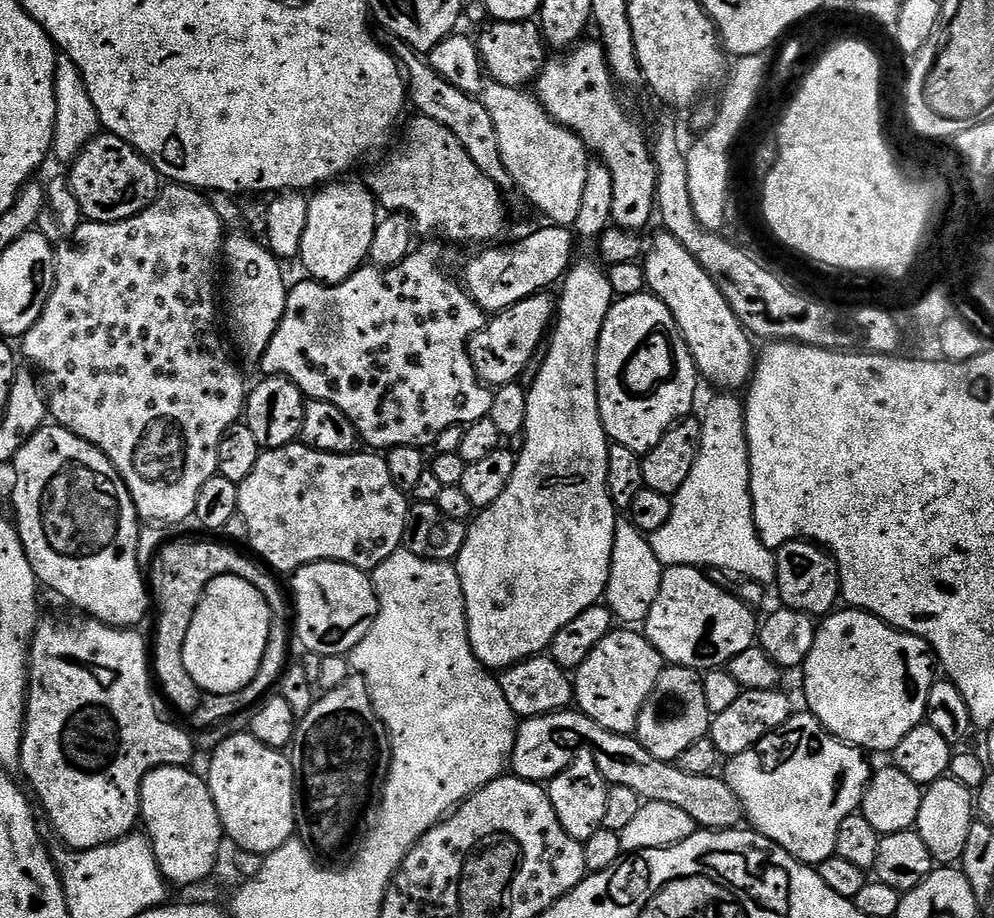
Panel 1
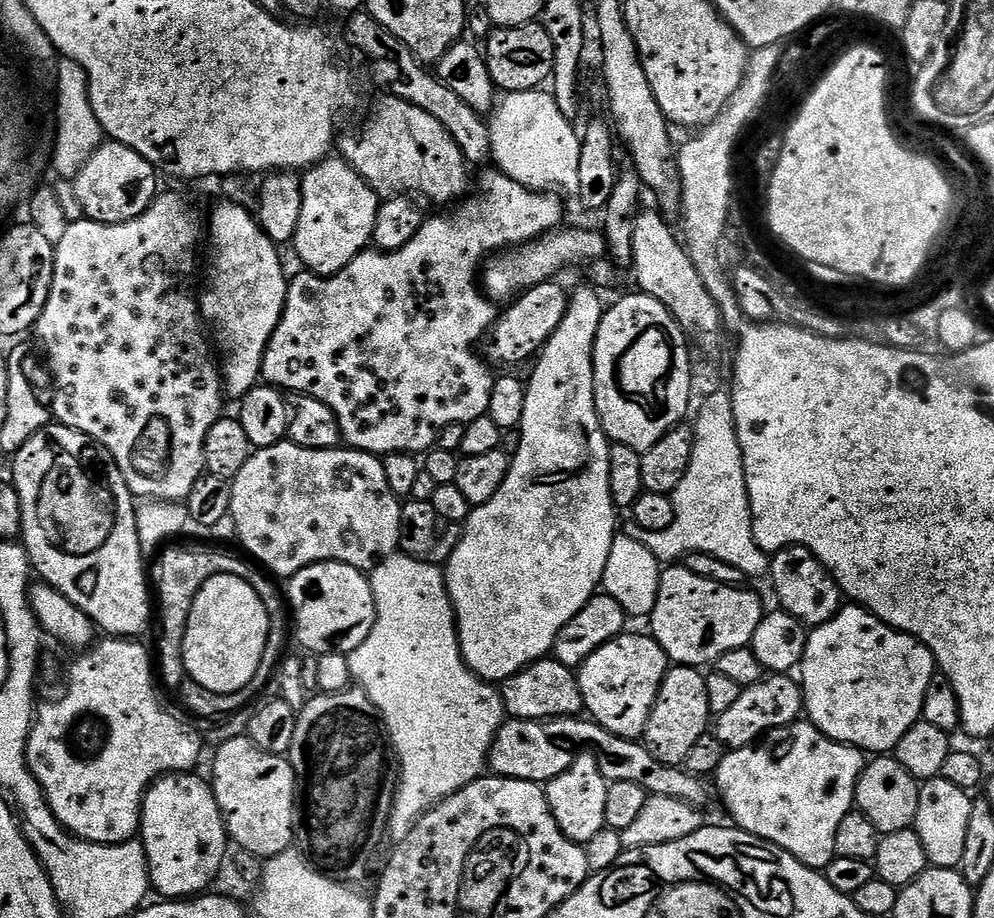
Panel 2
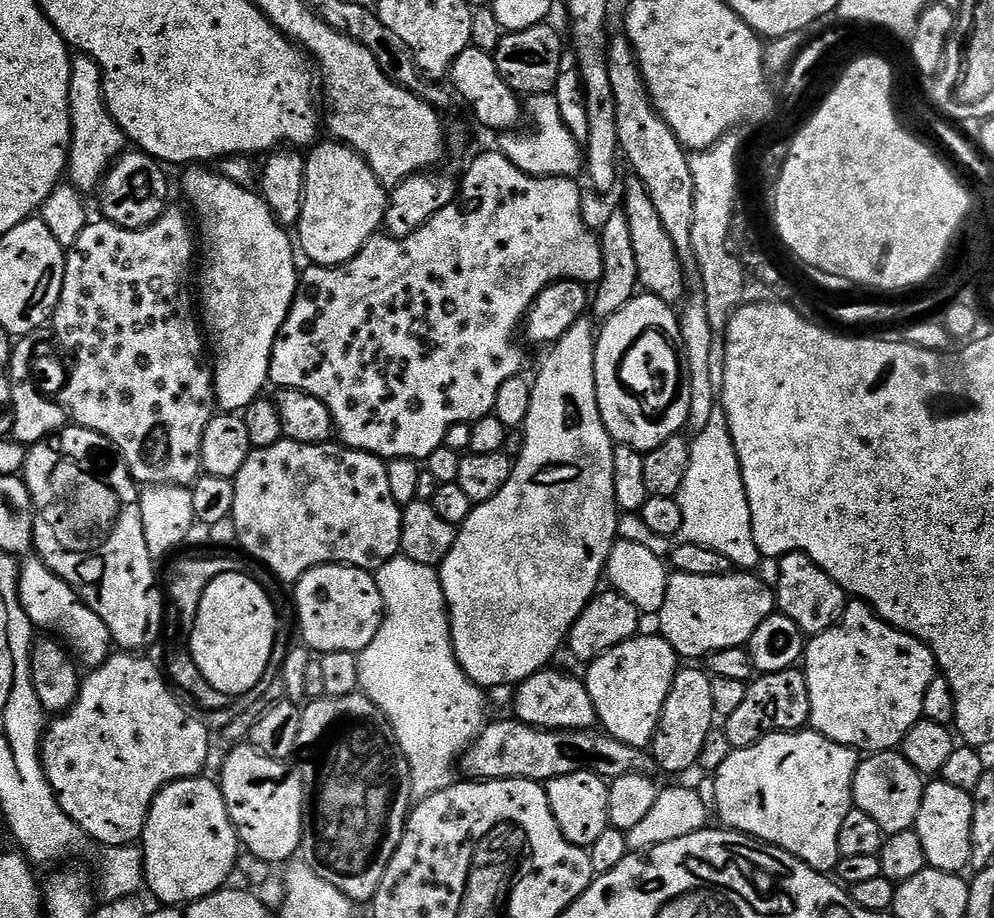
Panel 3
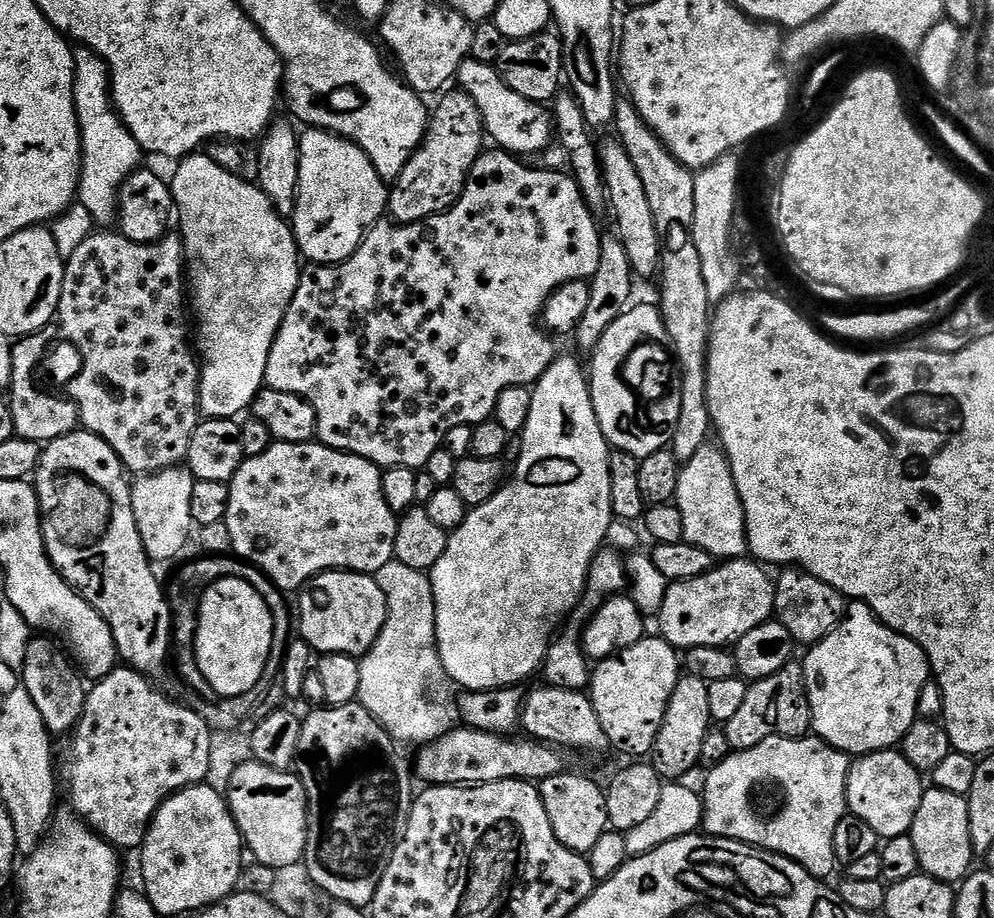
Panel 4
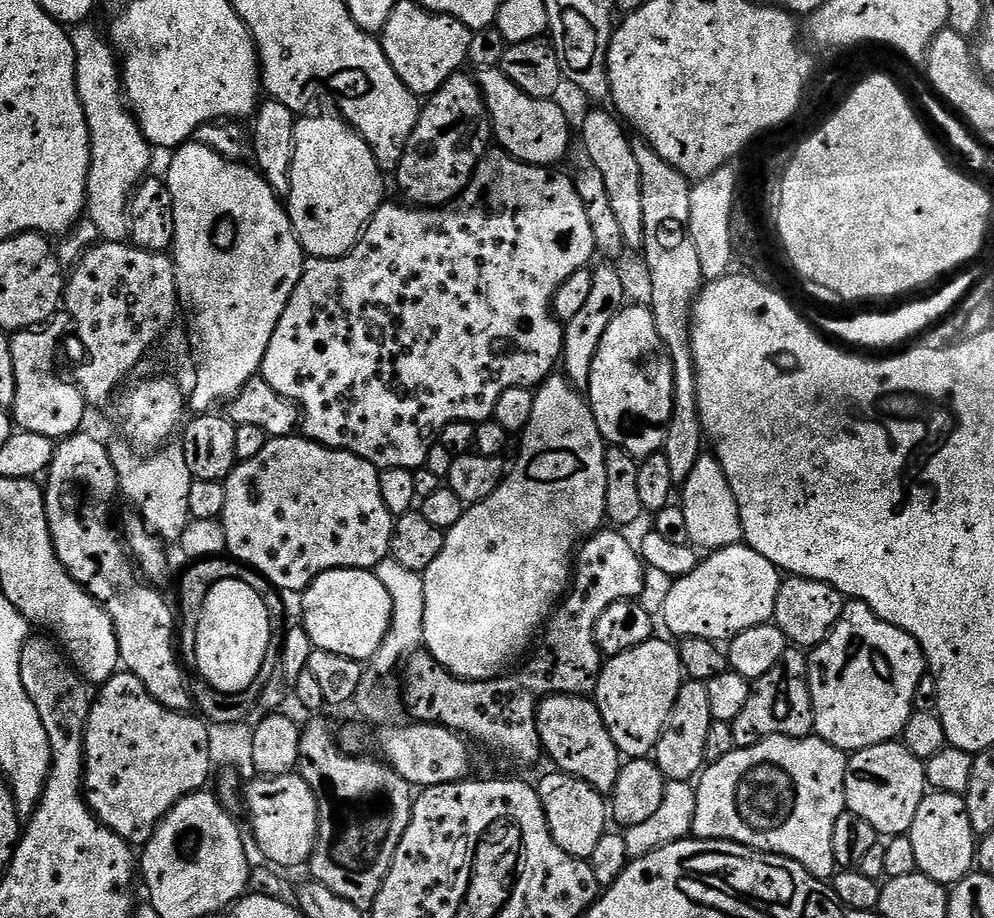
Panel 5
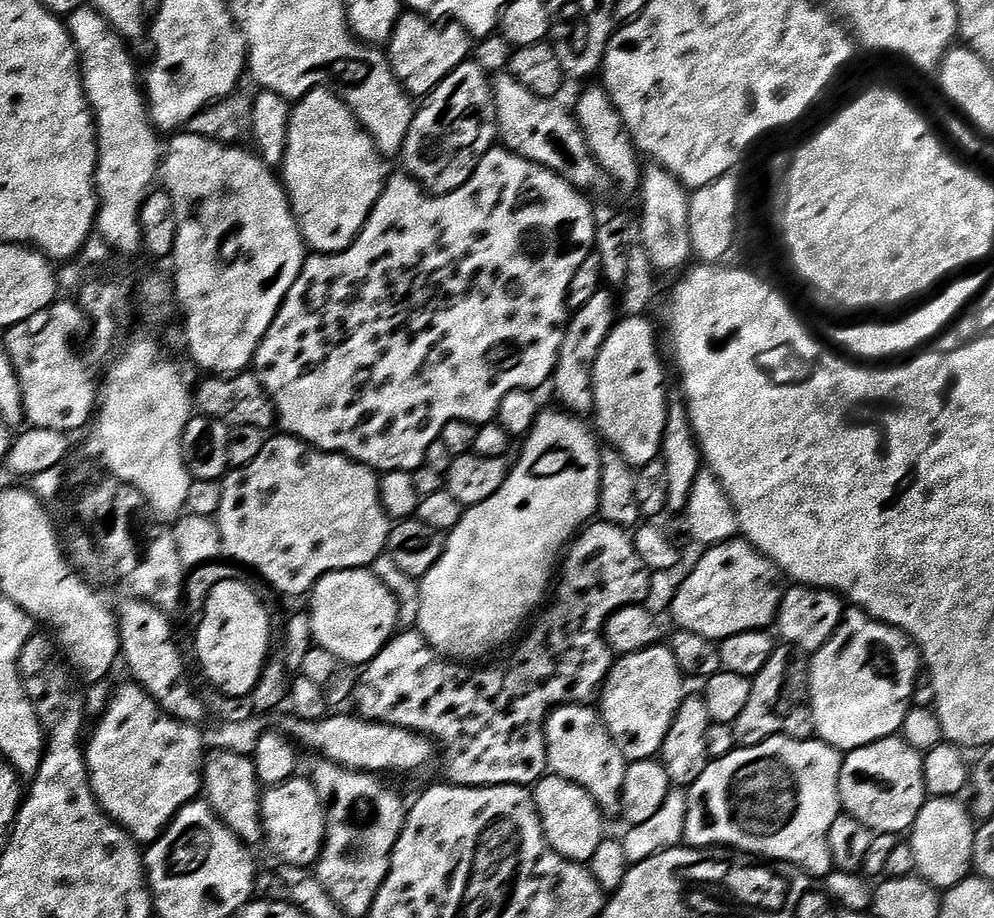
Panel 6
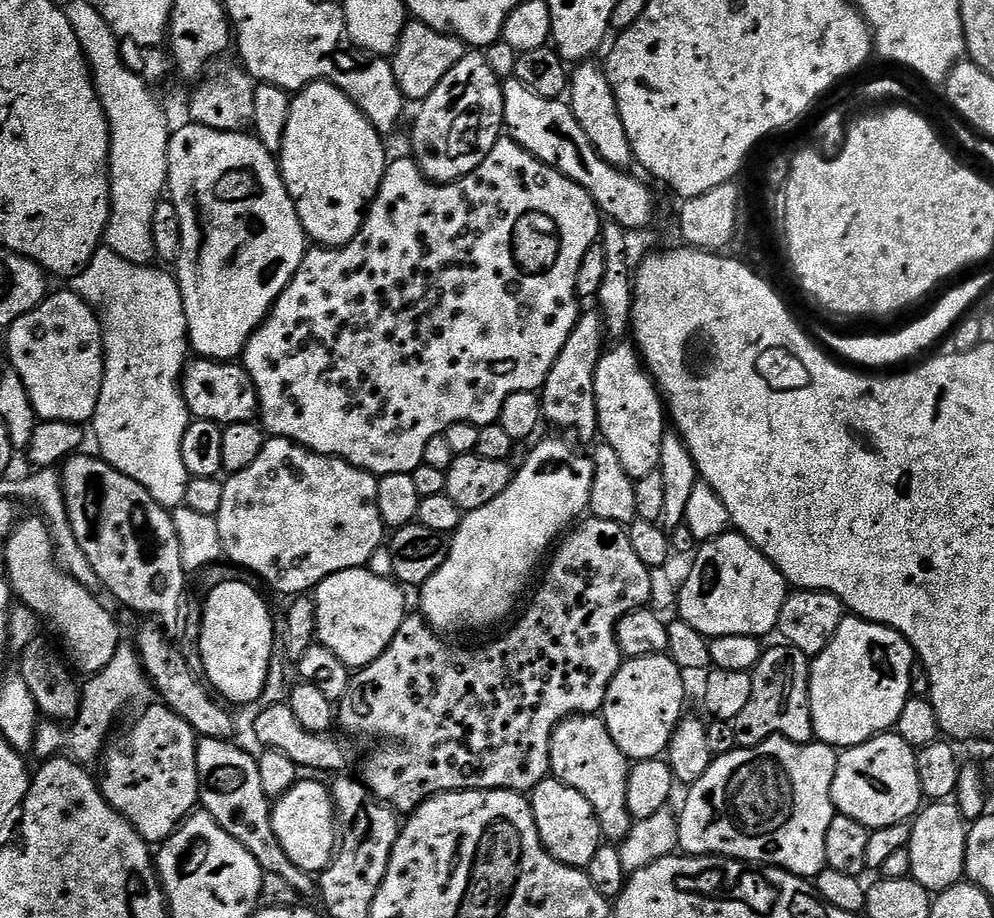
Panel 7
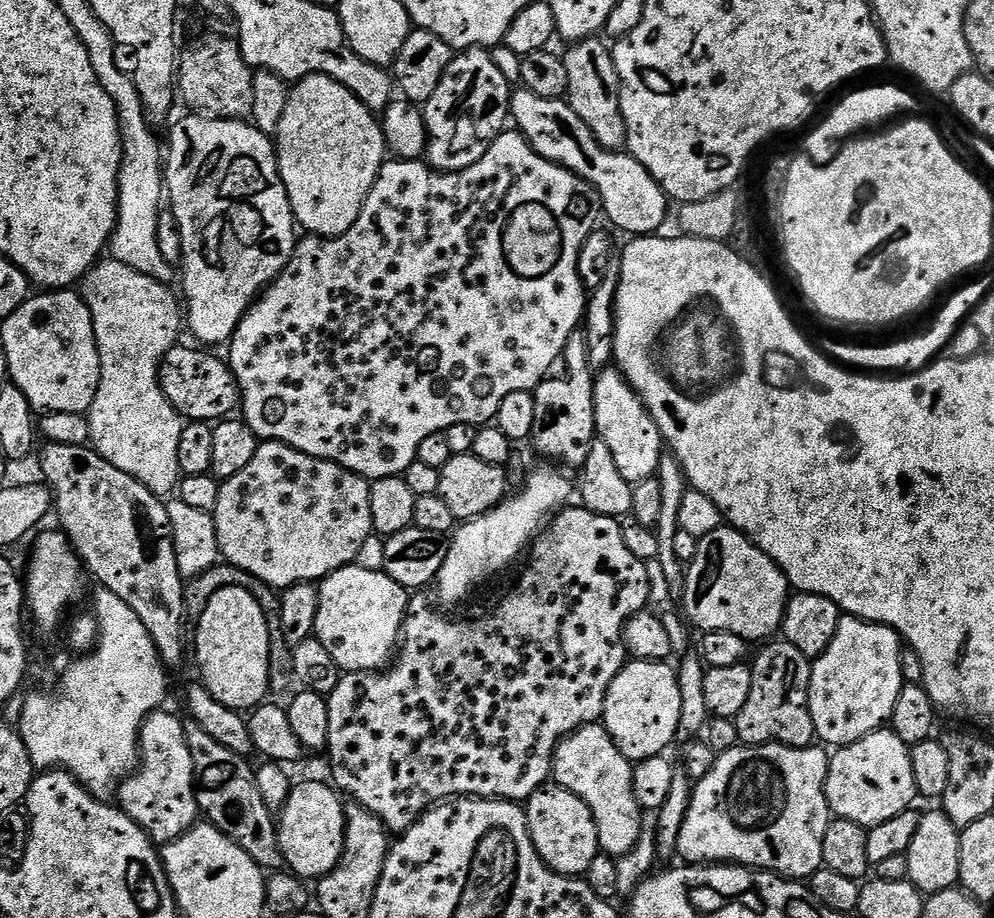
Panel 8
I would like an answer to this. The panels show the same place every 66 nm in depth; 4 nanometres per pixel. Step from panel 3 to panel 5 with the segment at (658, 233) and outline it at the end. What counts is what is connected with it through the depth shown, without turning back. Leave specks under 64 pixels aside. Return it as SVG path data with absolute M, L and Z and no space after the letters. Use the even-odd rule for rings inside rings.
M611 111L609 112L592 112L585 118L583 151L592 159L592 168L600 171L600 176L604 179L608 208L612 211L617 226L620 227L621 238L630 247L640 250L644 247L642 174L638 166L638 158L634 156L632 149L633 137L624 133L625 125Z

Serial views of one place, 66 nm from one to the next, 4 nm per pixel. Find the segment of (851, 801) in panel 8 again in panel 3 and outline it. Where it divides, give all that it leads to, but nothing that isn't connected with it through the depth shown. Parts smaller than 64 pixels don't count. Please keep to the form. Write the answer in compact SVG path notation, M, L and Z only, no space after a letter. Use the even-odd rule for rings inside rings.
M899 751L874 752L865 755L857 763L854 782L852 783L852 798L855 807L860 808L886 834L907 832L918 818L918 810L924 797L925 777L921 776Z

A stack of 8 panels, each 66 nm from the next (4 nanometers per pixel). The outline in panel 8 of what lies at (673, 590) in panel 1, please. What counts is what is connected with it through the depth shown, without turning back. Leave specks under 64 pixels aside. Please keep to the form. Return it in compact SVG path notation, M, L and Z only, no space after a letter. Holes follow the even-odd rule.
M721 526L699 537L696 557L686 573L682 604L693 629L700 628L701 633L726 630L749 642L767 641L781 631L790 599L788 580L759 546L736 528Z

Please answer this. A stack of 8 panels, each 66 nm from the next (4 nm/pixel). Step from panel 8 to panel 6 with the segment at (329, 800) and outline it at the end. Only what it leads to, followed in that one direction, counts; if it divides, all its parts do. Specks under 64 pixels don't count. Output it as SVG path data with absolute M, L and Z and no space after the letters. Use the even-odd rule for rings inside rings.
M293 778L287 780L284 784L278 784L269 787L263 793L260 802L260 813L264 819L264 839L267 847L272 847L272 852L277 856L277 861L290 864L293 868L308 868L315 865L320 859L320 851L324 849L324 835L328 825L326 815L326 805L320 800L320 795L315 786L312 785L311 779Z

